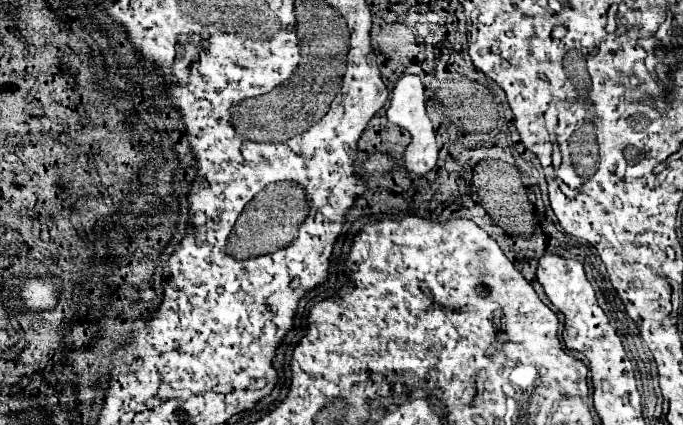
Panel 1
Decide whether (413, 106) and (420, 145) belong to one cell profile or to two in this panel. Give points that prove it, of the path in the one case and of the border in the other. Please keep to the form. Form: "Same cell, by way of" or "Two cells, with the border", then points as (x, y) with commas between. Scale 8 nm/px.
Same cell, by way of (418, 123)

